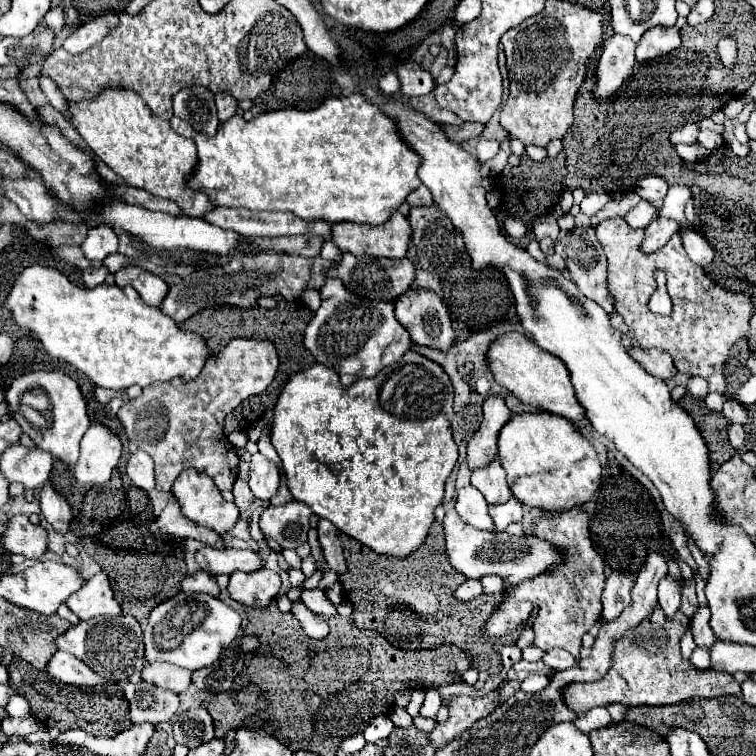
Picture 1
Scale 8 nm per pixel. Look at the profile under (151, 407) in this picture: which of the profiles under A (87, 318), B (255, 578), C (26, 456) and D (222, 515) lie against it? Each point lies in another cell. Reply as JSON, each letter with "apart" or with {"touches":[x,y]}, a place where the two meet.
{"A":{"touches":[180,377]},"B":"apart","C":"apart","D":{"touches":[200,472]}}

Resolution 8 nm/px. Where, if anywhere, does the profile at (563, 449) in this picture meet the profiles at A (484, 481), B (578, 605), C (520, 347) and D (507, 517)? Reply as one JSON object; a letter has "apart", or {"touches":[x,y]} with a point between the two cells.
{"A":{"touches":[505,476]},"B":{"touches":[564,511]},"C":{"touches":[561,416]},"D":{"touches":[516,499]}}

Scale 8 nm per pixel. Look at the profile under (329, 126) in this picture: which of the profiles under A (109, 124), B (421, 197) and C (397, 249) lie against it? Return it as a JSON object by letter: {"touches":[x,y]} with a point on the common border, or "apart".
{"A":{"touches":[193,166]},"B":{"touches":[412,191]},"C":{"touches":[366,223]}}

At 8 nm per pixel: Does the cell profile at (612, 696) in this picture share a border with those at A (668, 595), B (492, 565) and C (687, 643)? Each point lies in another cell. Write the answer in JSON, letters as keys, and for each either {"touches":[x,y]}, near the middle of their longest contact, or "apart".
{"A":{"touches":[665,614]},"B":"apart","C":{"touches":[680,647]}}

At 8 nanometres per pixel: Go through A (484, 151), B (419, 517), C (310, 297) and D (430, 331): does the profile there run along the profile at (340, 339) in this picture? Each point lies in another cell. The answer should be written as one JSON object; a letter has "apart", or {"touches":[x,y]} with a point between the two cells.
{"A":"apart","B":{"touches":[357,378]},"C":{"touches":[320,301]},"D":{"touches":[402,324]}}

